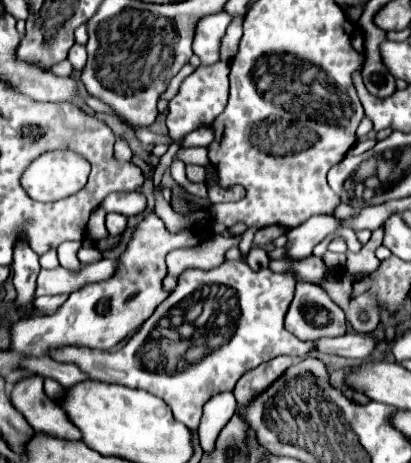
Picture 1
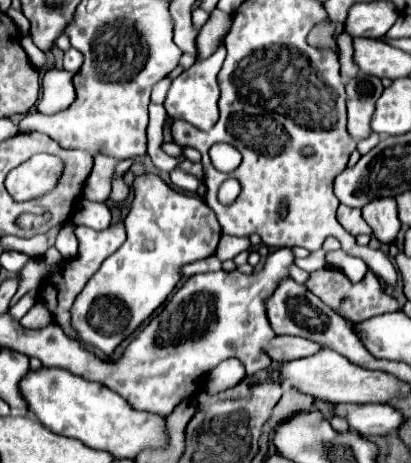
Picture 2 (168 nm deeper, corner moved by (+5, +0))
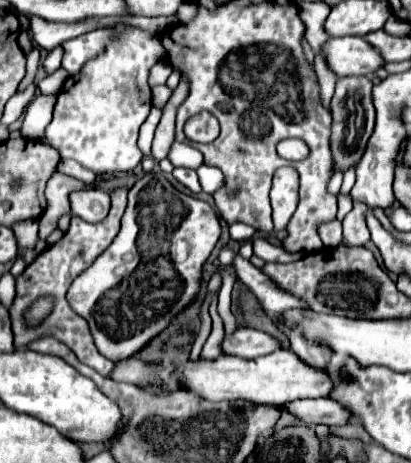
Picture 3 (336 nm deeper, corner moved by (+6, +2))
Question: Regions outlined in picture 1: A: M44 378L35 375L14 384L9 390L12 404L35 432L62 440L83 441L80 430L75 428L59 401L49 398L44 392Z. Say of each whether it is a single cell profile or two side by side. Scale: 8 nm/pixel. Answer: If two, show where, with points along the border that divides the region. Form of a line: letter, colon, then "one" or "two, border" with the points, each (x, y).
A: one

